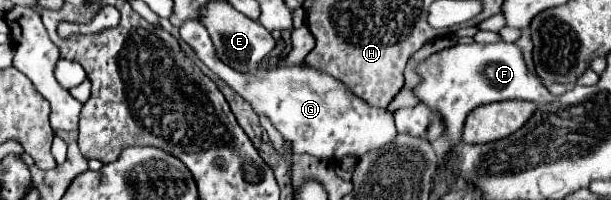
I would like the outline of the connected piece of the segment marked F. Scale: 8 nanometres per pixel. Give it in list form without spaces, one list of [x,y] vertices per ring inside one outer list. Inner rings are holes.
[[[504,41],[490,45],[456,45],[452,49],[444,49],[444,53],[434,53],[422,65],[418,65],[418,73],[422,77],[422,85],[414,91],[424,105],[444,117],[450,149],[462,141],[462,125],[474,107],[504,99],[524,99],[536,105],[546,105],[558,99],[548,91],[546,85],[542,85],[538,75],[528,71],[520,47]]]

